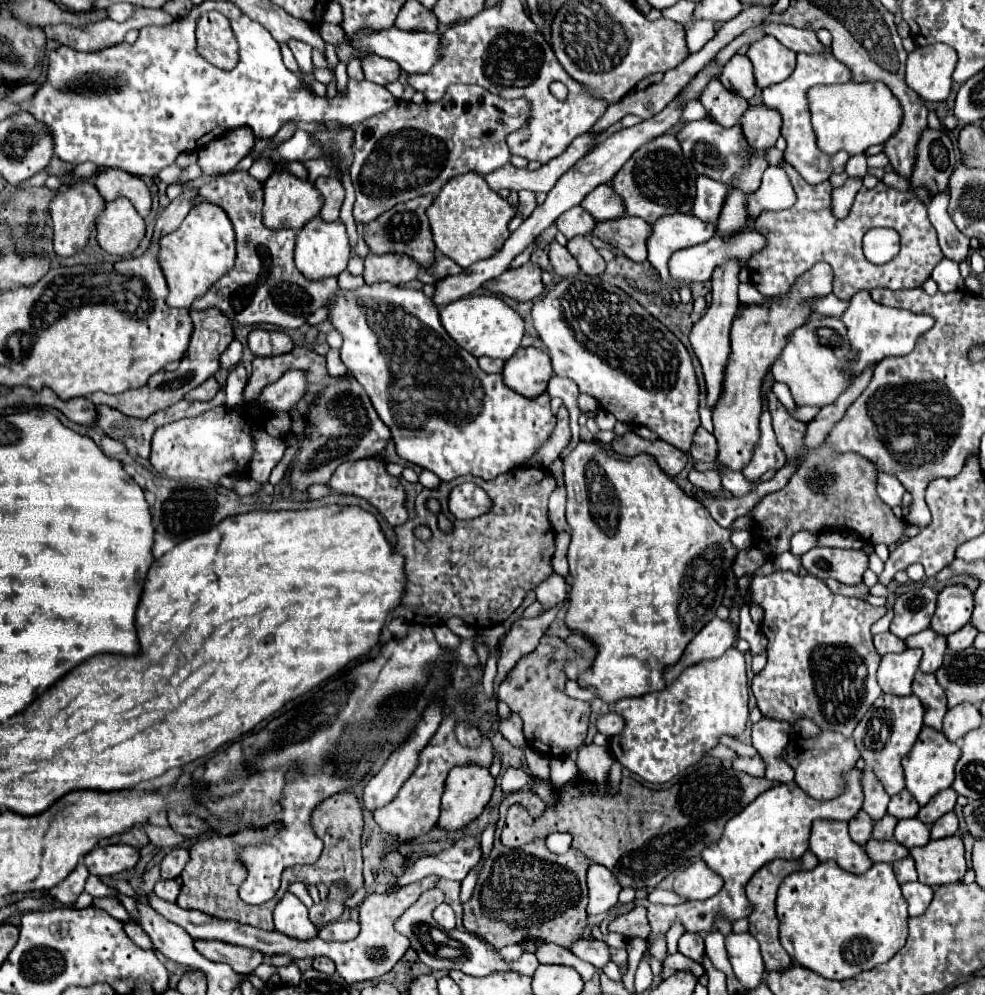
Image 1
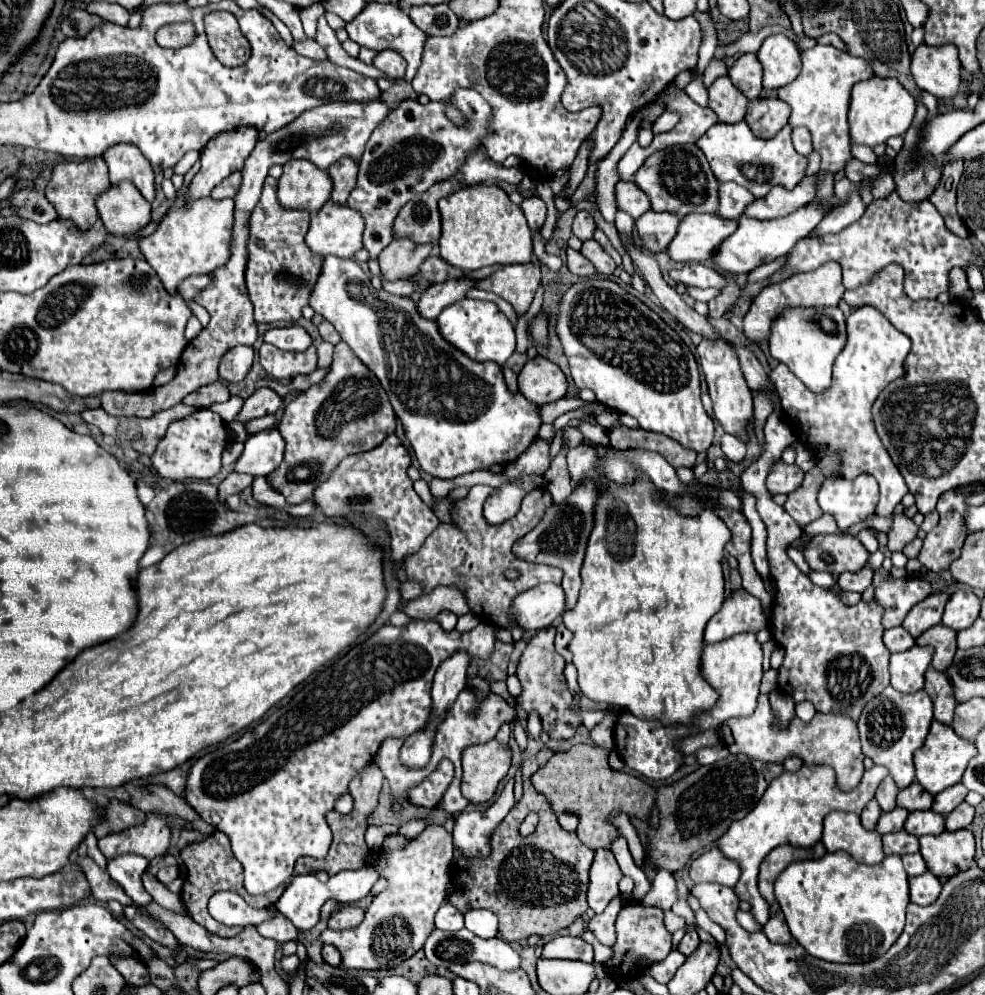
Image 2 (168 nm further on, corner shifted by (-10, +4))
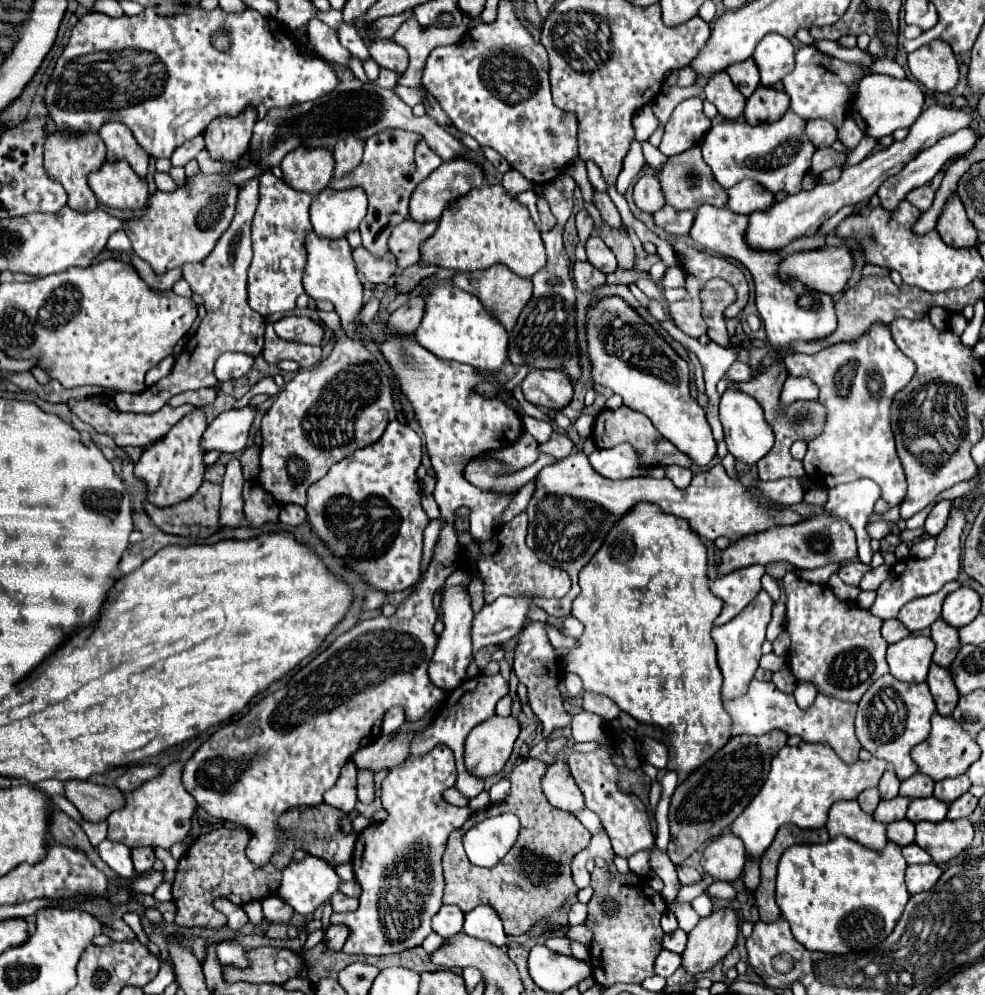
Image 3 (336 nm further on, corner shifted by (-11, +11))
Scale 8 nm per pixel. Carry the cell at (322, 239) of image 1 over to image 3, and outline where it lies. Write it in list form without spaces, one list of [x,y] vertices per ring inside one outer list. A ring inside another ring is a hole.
[[[323,188],[309,208],[313,230],[325,238],[345,236],[349,230],[359,228],[365,212],[367,196],[361,188]]]

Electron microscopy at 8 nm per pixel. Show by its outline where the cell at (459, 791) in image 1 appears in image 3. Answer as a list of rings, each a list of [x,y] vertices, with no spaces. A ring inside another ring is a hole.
[[[491,716],[477,724],[465,742],[465,766],[481,778],[499,772],[519,736],[519,720],[515,716]]]

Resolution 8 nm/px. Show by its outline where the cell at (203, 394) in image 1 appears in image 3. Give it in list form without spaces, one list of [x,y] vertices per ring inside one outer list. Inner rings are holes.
[[[201,388],[201,390],[197,390],[197,392],[183,392],[183,394],[177,394],[177,396],[173,396],[169,402],[177,402],[177,406],[179,406],[179,402],[181,402],[181,406],[183,404],[193,404],[193,406],[207,406],[207,404],[211,404],[213,400],[215,400],[215,396],[217,396],[217,390],[215,388]]]

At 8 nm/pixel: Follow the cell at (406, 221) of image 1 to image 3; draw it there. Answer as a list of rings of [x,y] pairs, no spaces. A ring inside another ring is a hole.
[[[457,158],[451,162],[443,162],[437,172],[431,172],[429,178],[425,178],[411,196],[411,204],[409,204],[409,216],[417,222],[435,222],[441,218],[445,206],[449,206],[453,200],[465,196],[469,190],[473,188],[481,188],[485,182],[485,172],[479,164],[467,160],[467,158]]]

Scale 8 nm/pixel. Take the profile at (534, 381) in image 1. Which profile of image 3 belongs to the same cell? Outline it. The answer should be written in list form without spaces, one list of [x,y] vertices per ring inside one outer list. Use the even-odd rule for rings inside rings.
[[[529,370],[521,388],[527,402],[555,412],[563,410],[573,398],[573,384],[569,384],[569,378],[553,370]]]

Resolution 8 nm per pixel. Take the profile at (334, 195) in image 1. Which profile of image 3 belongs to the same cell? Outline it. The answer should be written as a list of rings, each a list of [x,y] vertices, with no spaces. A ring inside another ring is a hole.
[[[347,138],[347,140],[339,140],[333,146],[333,156],[335,156],[335,178],[341,178],[345,174],[349,174],[363,156],[363,148],[365,142],[361,142],[359,138]]]

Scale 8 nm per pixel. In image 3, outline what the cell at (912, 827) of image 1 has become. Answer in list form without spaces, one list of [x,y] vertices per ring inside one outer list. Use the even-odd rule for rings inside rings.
[[[929,796],[929,798],[915,798],[915,800],[911,800],[905,818],[911,820],[911,822],[921,822],[921,820],[939,822],[945,816],[947,816],[947,804],[937,800],[935,796]]]

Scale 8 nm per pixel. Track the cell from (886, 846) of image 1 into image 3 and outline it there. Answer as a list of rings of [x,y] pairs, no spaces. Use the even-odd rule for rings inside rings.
[[[899,820],[887,826],[887,838],[899,846],[915,842],[915,824],[909,820]]]

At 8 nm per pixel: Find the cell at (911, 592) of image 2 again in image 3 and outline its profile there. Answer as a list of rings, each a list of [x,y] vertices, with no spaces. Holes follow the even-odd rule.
[[[951,508],[951,516],[947,520],[945,530],[937,536],[937,544],[935,544],[935,552],[925,558],[907,558],[907,560],[899,560],[897,564],[893,564],[889,578],[879,586],[877,590],[877,598],[873,602],[873,606],[869,608],[869,612],[881,620],[889,620],[889,618],[897,618],[899,610],[911,602],[913,598],[919,596],[929,596],[937,590],[941,590],[947,582],[957,580],[959,578],[959,570],[961,570],[961,544],[959,544],[959,536],[963,532],[965,526],[965,510],[961,508]]]

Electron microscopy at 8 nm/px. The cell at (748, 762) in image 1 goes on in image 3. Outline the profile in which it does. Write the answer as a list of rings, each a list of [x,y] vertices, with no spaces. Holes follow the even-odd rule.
[[[753,678],[743,696],[733,698],[733,700],[723,700],[723,706],[733,718],[733,734],[761,736],[763,732],[771,732],[773,728],[779,728],[785,734],[801,736],[805,742],[829,744],[835,750],[835,754],[847,764],[853,764],[859,758],[861,744],[859,744],[859,740],[855,736],[855,728],[853,728],[853,716],[857,712],[857,704],[841,702],[837,698],[819,694],[807,710],[801,710],[797,706],[793,694],[785,694],[785,692],[777,690],[773,682],[761,682],[761,680]]]

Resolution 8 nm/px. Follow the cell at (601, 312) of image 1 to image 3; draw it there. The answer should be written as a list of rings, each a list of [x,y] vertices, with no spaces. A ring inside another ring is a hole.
[[[605,298],[587,310],[587,342],[593,380],[611,388],[623,398],[623,404],[643,412],[653,426],[671,440],[697,466],[707,466],[717,444],[705,418],[705,410],[689,396],[689,364],[629,308],[621,298]]]

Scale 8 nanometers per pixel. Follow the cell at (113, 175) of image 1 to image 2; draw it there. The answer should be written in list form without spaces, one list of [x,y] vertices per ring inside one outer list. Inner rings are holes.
[[[112,147],[104,161],[108,163],[112,185],[132,181],[146,201],[154,201],[154,171],[136,147]]]

